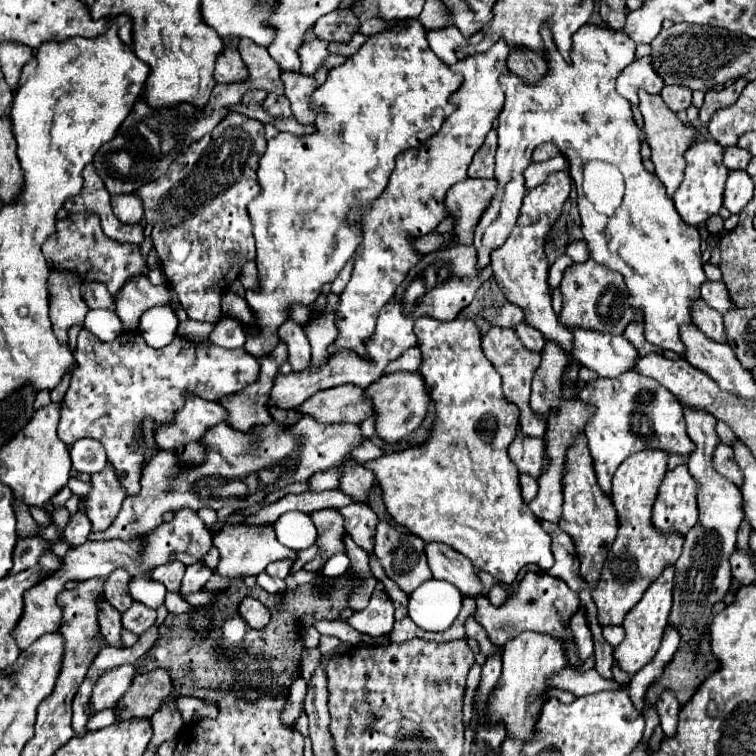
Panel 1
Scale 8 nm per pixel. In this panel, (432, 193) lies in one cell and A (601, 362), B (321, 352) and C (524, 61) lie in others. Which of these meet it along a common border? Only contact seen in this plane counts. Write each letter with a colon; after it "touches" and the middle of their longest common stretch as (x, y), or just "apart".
A: apart
B: touches (336, 320)
C: touches (506, 59)

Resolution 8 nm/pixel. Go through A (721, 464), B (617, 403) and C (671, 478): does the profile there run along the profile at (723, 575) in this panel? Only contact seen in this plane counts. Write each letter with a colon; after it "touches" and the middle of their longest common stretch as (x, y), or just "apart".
A: touches (718, 472)
B: touches (687, 431)
C: touches (696, 498)

